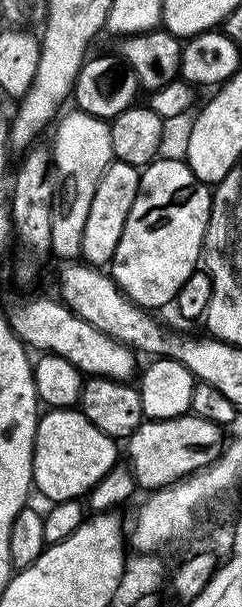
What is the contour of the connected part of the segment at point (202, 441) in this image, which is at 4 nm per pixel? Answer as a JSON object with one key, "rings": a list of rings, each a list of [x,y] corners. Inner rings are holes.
{"rings":[[[197,415],[173,417],[167,421],[143,420],[142,425],[125,442],[126,447],[124,445],[125,456],[126,453],[130,456],[128,464],[134,473],[135,486],[142,488],[143,485],[146,491],[162,489],[211,465],[224,448],[222,433],[223,426]]]}

